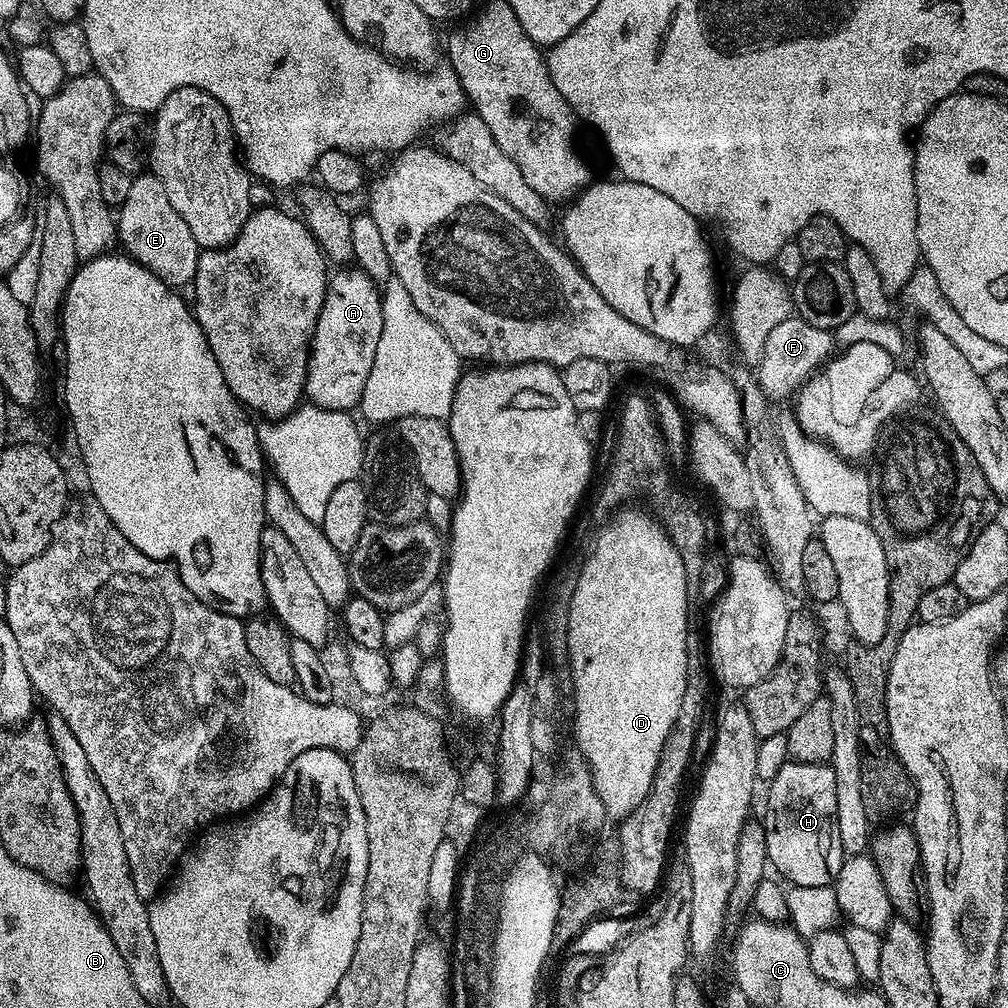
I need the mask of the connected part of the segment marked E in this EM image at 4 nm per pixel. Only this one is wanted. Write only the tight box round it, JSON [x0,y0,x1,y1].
[116,174,201,290]

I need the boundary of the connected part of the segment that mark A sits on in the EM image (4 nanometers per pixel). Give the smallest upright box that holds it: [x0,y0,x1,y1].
[304,266,382,413]

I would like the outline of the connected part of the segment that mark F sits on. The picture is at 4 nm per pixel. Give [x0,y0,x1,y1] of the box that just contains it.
[755,315,834,401]

